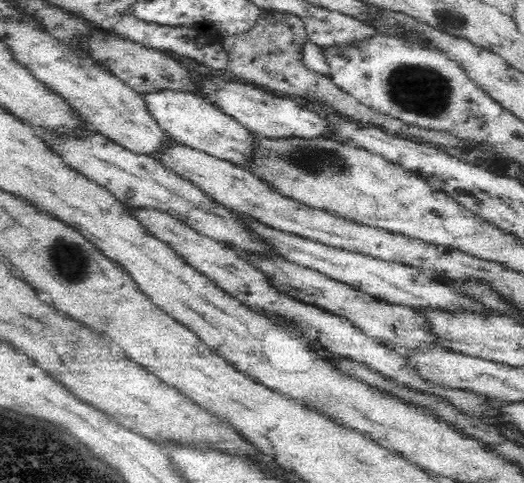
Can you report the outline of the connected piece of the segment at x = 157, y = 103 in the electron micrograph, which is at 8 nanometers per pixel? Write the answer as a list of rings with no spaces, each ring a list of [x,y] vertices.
[[[151,90],[140,93],[150,116],[167,133],[186,146],[208,152],[212,156],[230,160],[236,165],[246,167],[245,159],[251,154],[253,134],[237,120],[205,101],[196,92],[179,90]]]

